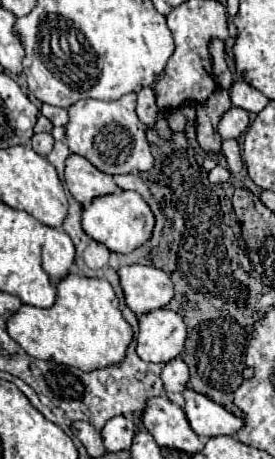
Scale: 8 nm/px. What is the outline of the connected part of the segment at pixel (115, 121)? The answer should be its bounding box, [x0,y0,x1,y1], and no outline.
[65,94,153,174]

